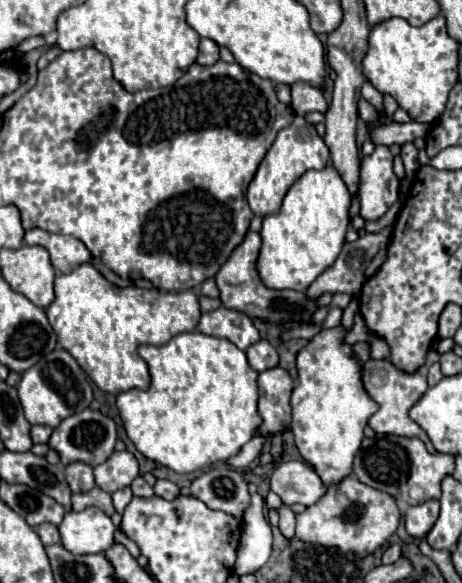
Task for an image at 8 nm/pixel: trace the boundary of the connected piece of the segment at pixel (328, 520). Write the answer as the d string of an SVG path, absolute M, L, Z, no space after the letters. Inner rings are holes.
M350 474L338 484L328 486L328 492L316 504L308 506L302 514L296 514L296 520L296 538L300 538L302 542L338 548L366 558L382 548L396 532L400 524L400 510L392 496L360 484L360 480Z

